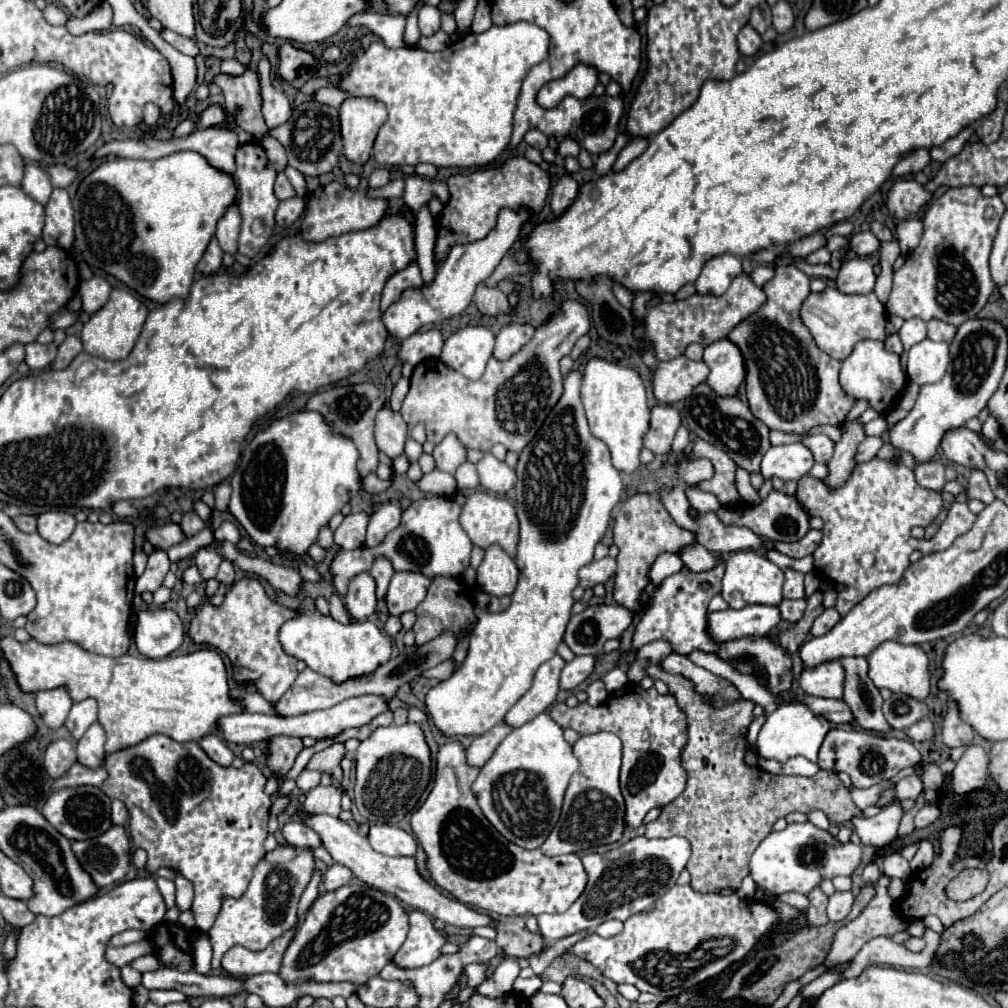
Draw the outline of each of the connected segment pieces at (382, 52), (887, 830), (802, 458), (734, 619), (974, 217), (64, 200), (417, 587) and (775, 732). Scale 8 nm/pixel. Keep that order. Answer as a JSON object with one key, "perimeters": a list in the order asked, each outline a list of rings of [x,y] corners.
{"perimeters":[[[[519,21],[519,23],[511,23],[505,27],[497,27],[493,25],[491,29],[487,29],[485,33],[467,33],[465,37],[461,37],[459,41],[453,41],[451,45],[447,45],[447,49],[439,51],[439,53],[423,53],[421,49],[415,47],[403,47],[403,49],[387,49],[381,41],[375,41],[369,45],[369,49],[353,63],[349,75],[341,81],[341,89],[347,91],[353,97],[375,97],[379,101],[383,101],[387,105],[389,111],[389,119],[387,123],[379,129],[375,145],[373,145],[373,157],[379,165],[383,167],[403,167],[403,165],[419,165],[419,163],[431,163],[435,167],[461,167],[461,169],[469,169],[469,167],[485,167],[491,161],[495,161],[509,145],[511,139],[511,123],[513,123],[513,111],[517,105],[517,95],[521,91],[521,83],[527,75],[527,71],[541,63],[545,57],[549,55],[549,35],[547,31],[539,29],[535,23],[527,23],[527,21]]],[[[893,803],[875,817],[869,817],[869,819],[855,817],[853,825],[855,825],[855,831],[859,833],[859,839],[863,845],[885,847],[897,837],[901,815],[903,815],[901,807],[897,803]]],[[[801,443],[771,447],[761,459],[763,479],[779,477],[783,481],[799,481],[813,467],[813,455]]],[[[747,605],[743,609],[709,613],[709,633],[715,641],[723,643],[751,635],[769,635],[779,621],[779,609],[773,605]]],[[[977,187],[947,189],[939,199],[931,201],[923,217],[925,231],[919,247],[905,259],[905,265],[897,269],[893,275],[893,291],[885,303],[887,311],[901,319],[911,317],[919,317],[923,321],[941,319],[955,327],[959,327],[967,319],[977,317],[977,313],[983,309],[983,305],[987,303],[995,289],[995,283],[989,273],[989,253],[1003,213],[1005,213],[1003,201],[997,195],[983,197]]],[[[53,189],[49,203],[45,205],[43,241],[47,245],[59,245],[71,249],[73,241],[73,207],[65,189]]],[[[395,573],[385,597],[389,615],[399,617],[405,611],[413,611],[427,595],[429,583],[431,579],[423,577],[423,573]]],[[[789,701],[787,705],[767,715],[757,737],[757,753],[761,759],[775,759],[775,761],[787,761],[795,755],[803,755],[815,763],[827,731],[829,731],[829,721],[825,717],[811,713],[801,701]]]]}

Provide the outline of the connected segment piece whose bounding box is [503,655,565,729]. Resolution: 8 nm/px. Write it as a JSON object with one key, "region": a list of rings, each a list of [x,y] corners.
{"region":[[[555,655],[537,669],[531,689],[511,707],[511,711],[503,719],[509,727],[521,727],[523,723],[535,719],[539,713],[547,711],[555,703],[555,697],[559,693],[559,673],[563,665],[565,661]]]}

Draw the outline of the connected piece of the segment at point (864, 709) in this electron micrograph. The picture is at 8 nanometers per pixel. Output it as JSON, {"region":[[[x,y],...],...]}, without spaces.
{"region":[[[843,657],[841,665],[845,667],[845,695],[843,701],[849,705],[853,719],[867,731],[887,733],[891,725],[881,713],[883,699],[879,689],[871,685],[867,677],[867,659],[865,657]]]}

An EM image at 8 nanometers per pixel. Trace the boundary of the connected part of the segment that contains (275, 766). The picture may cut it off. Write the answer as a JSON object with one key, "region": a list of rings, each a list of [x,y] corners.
{"region":[[[275,737],[275,741],[269,741],[269,749],[271,749],[267,757],[269,769],[273,773],[287,775],[289,769],[293,767],[295,757],[303,749],[303,743],[301,739],[293,739],[293,737]]]}

